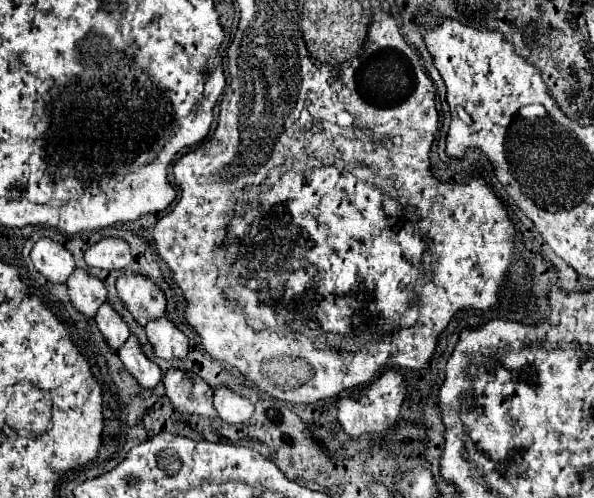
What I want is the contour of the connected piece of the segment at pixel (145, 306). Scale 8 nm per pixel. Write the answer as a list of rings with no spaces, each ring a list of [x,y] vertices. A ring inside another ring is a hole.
[[[122,272],[116,280],[116,288],[128,312],[142,326],[150,322],[150,318],[160,318],[166,312],[164,292],[144,274]]]

